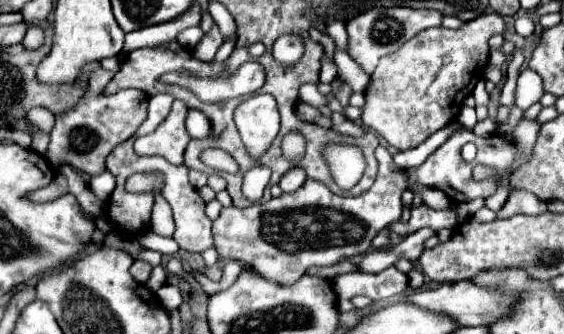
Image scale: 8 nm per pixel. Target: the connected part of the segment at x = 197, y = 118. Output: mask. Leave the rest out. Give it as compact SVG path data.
M189 110L185 126L187 126L187 132L189 132L191 138L205 138L205 136L209 136L209 120L203 114L195 112L195 110Z

